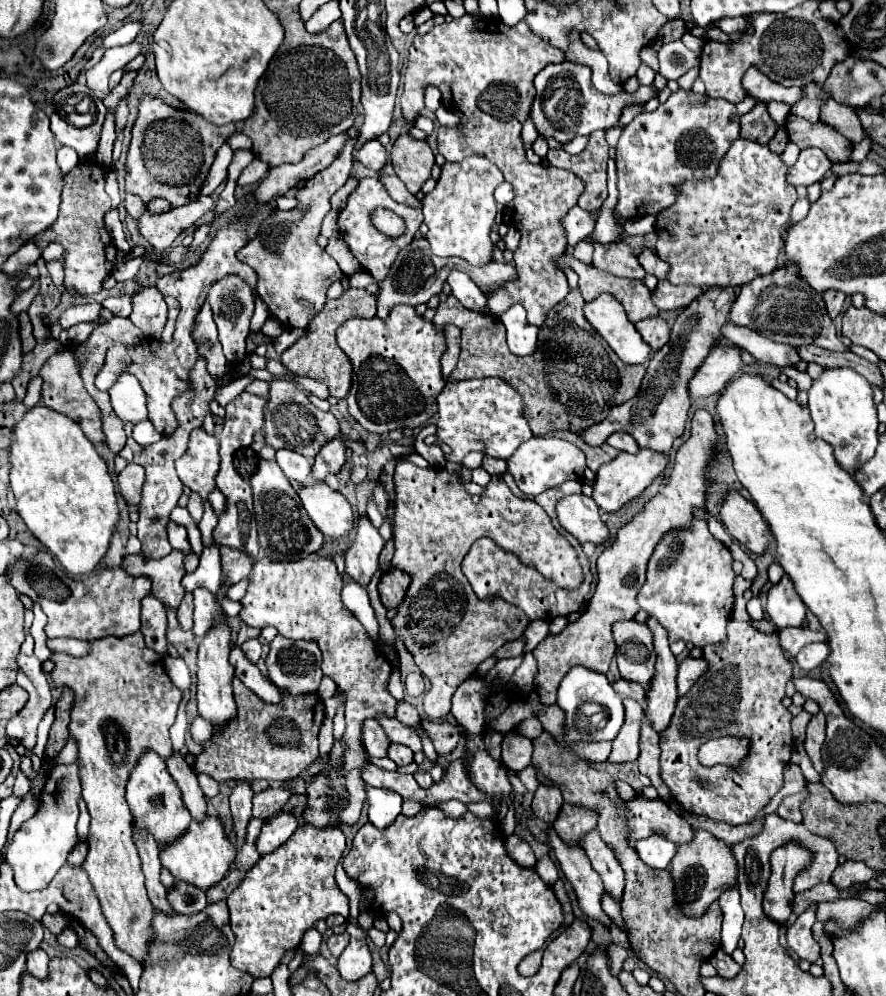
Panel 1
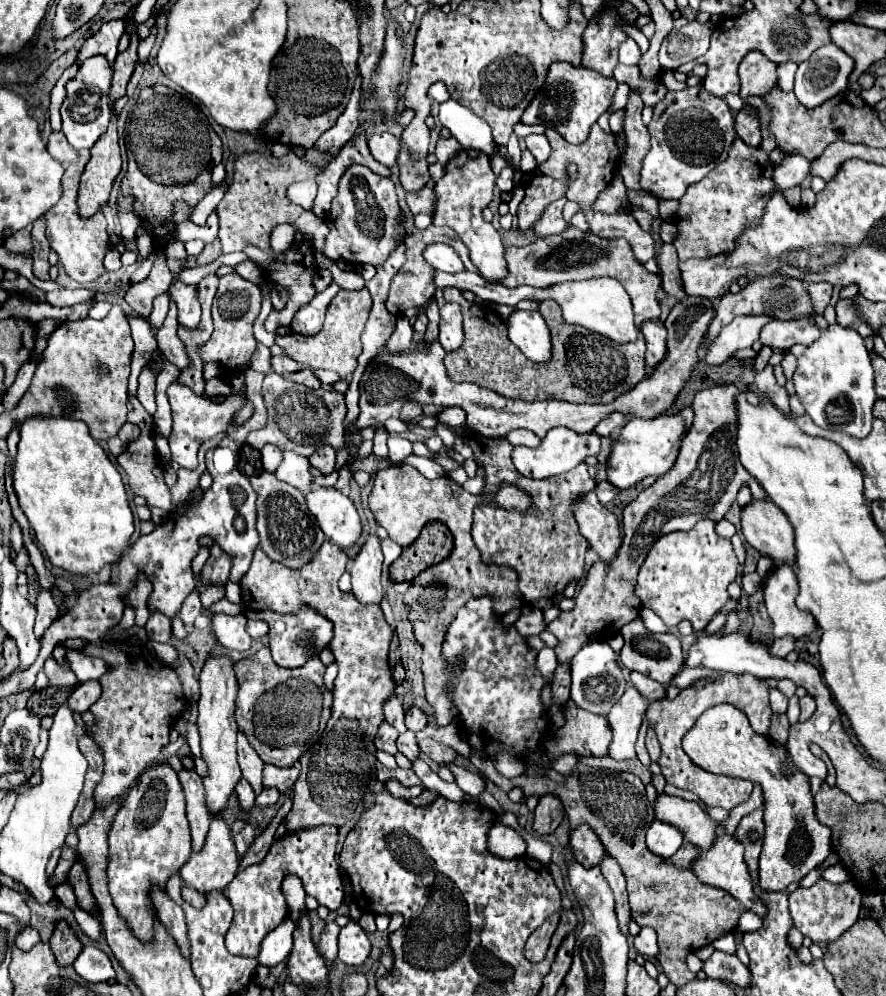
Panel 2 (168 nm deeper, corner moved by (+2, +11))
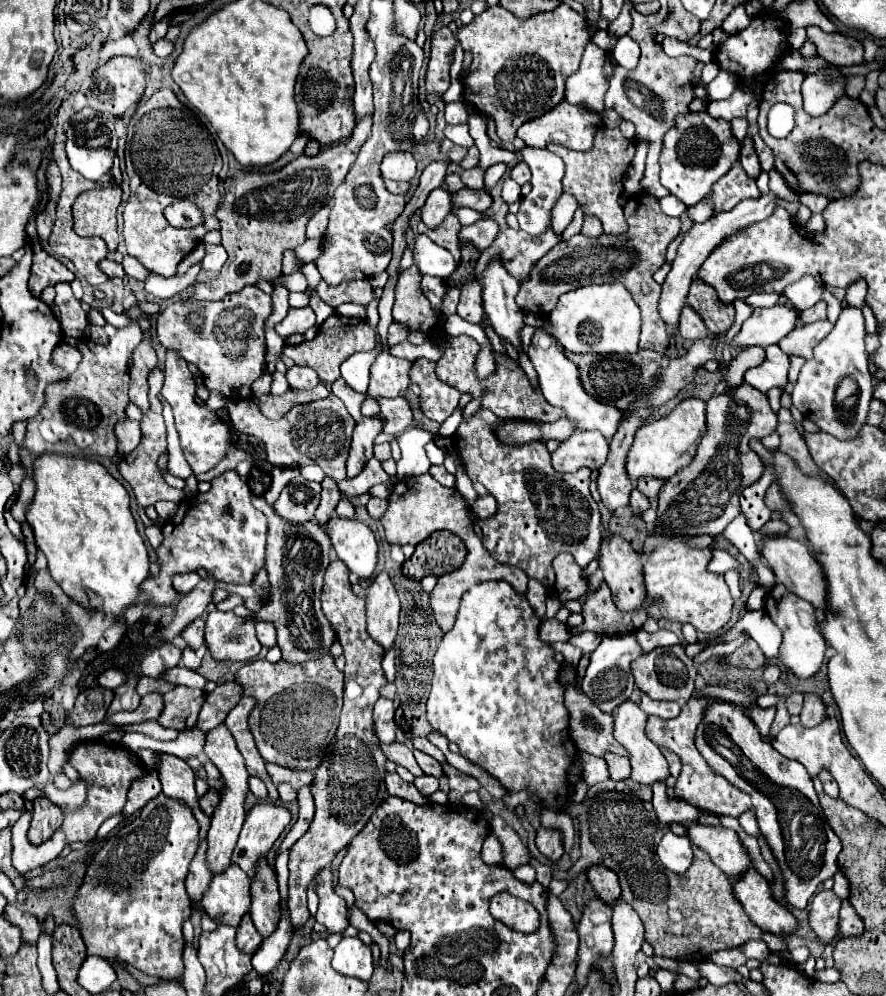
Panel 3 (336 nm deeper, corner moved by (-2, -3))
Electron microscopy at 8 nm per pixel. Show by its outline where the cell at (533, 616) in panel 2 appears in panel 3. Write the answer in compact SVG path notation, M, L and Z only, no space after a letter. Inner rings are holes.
M544 618L538 634L540 634L542 642L566 642L570 638L566 624L560 624L556 618L552 618L552 620Z

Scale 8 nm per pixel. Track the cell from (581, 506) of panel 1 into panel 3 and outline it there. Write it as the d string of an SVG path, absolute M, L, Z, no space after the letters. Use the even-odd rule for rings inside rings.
M608 534L602 540L598 554L600 570L612 590L614 604L624 610L636 610L644 606L644 574L642 558L620 536Z

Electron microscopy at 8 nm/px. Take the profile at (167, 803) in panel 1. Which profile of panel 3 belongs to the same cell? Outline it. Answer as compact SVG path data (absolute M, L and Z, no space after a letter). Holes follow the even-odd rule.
M158 794L152 798L138 816L112 834L102 848L96 852L94 862L86 868L84 880L72 900L78 922L82 924L82 938L86 942L86 952L106 958L108 962L128 962L136 970L156 976L156 978L180 978L184 970L182 964L182 922L190 916L190 898L184 886L188 876L188 866L198 848L198 822L190 808L176 798Z

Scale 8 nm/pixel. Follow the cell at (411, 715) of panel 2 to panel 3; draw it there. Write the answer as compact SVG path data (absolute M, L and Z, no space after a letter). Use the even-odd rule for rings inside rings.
M412 736L412 744L414 744L416 750L430 754L430 756L436 758L438 762L446 762L446 760L444 760L444 754L442 754L434 744L430 744L428 738L424 738L424 736Z

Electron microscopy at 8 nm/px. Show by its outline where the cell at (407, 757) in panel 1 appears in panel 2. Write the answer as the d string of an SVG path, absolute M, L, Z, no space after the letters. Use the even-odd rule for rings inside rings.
M406 730L404 734L400 734L400 736L398 736L396 744L398 744L398 750L400 750L400 752L402 752L402 754L404 754L408 760L416 760L416 758L418 758L420 748L418 748L416 734L414 734L414 732Z

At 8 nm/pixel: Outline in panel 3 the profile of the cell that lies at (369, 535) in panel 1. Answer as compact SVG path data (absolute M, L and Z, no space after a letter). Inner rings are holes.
M380 572L366 588L366 622L368 634L386 650L394 644L398 630L400 600L388 572Z

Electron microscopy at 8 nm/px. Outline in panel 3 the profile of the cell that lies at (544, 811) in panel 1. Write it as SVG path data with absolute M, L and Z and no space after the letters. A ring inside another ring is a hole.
M540 828L538 836L536 836L536 846L544 856L548 856L552 862L556 862L564 854L562 832L554 830L554 828Z

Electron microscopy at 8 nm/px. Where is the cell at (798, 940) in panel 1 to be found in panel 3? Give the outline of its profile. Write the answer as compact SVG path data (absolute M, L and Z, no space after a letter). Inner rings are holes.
M822 890L812 898L808 924L810 924L810 930L816 934L818 942L826 946L838 942L838 936L840 936L838 910L840 910L840 898L836 898L832 890Z

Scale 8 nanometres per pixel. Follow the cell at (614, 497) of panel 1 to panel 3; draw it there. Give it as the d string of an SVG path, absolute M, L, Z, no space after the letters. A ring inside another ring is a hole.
M696 398L684 400L666 418L644 424L636 432L634 444L626 460L626 472L630 482L636 486L640 478L670 480L678 470L686 468L692 462L698 448L698 440L704 434L704 428L706 428L706 404Z

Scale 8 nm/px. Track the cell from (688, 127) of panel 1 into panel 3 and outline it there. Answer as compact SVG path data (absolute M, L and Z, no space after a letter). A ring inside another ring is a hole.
M706 110L704 112L686 112L674 118L672 128L664 134L664 144L662 144L662 154L660 154L660 182L664 188L670 190L672 196L680 198L686 206L698 204L702 198L706 198L712 190L712 184L722 178L732 164L740 156L740 142L734 138L730 130L730 122L712 118Z

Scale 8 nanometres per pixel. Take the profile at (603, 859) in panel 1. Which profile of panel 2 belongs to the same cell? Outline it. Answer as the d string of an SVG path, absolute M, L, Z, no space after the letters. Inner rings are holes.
M606 854L606 858L602 860L600 870L602 870L604 878L608 880L608 886L614 892L614 898L616 898L616 914L618 914L620 930L624 932L624 936L628 936L628 924L630 924L632 916L630 916L630 904L628 904L628 892L626 892L624 874L622 874L618 862L614 862L610 854Z

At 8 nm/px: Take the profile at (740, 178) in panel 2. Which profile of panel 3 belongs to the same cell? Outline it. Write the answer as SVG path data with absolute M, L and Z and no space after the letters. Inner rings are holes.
M736 162L728 174L724 174L710 192L710 202L714 206L714 216L718 212L732 210L740 200L756 198L760 196L760 190L756 186L756 180L750 178L744 168Z

